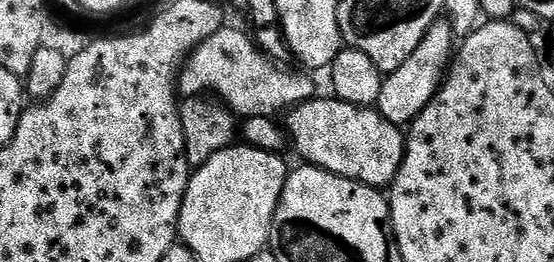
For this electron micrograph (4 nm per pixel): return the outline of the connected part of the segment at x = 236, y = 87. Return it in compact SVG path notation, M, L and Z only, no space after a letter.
M219 26L216 32L214 29L199 45L192 48L190 56L187 57L183 67L179 70L177 92L183 98L199 98L204 94L214 94L239 118L248 116L275 118L278 117L278 112L280 114L286 113L316 95L314 82L309 77L302 76L302 74L307 74L302 71L299 72L290 72L287 66L269 59L243 28L231 29L226 26Z

